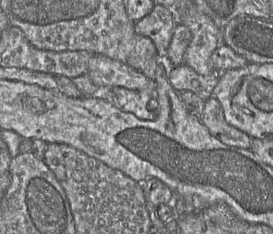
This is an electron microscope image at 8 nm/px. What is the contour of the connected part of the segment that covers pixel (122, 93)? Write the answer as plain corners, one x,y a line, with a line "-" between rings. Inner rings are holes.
149,80
148,86
143,89
134,90
113,86
111,91
117,97
120,110
133,113
141,120
154,120
157,115
147,109
147,104
151,98
155,98
155,86

